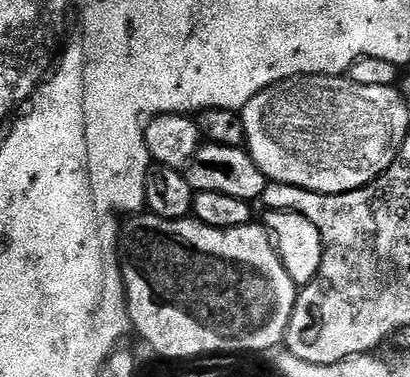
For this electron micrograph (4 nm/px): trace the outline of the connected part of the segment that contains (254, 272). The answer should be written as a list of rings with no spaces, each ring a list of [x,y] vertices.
[[[135,214],[121,225],[118,233],[118,267],[122,269],[122,282],[126,286],[126,308],[130,312],[133,331],[138,331],[160,355],[170,360],[190,360],[193,356],[206,356],[209,352],[266,352],[285,341],[300,288],[292,282],[292,278],[288,278],[288,270],[284,270],[284,262],[280,262],[280,254],[261,223],[251,222],[239,228],[213,228],[193,218],[169,220],[141,215]]]

